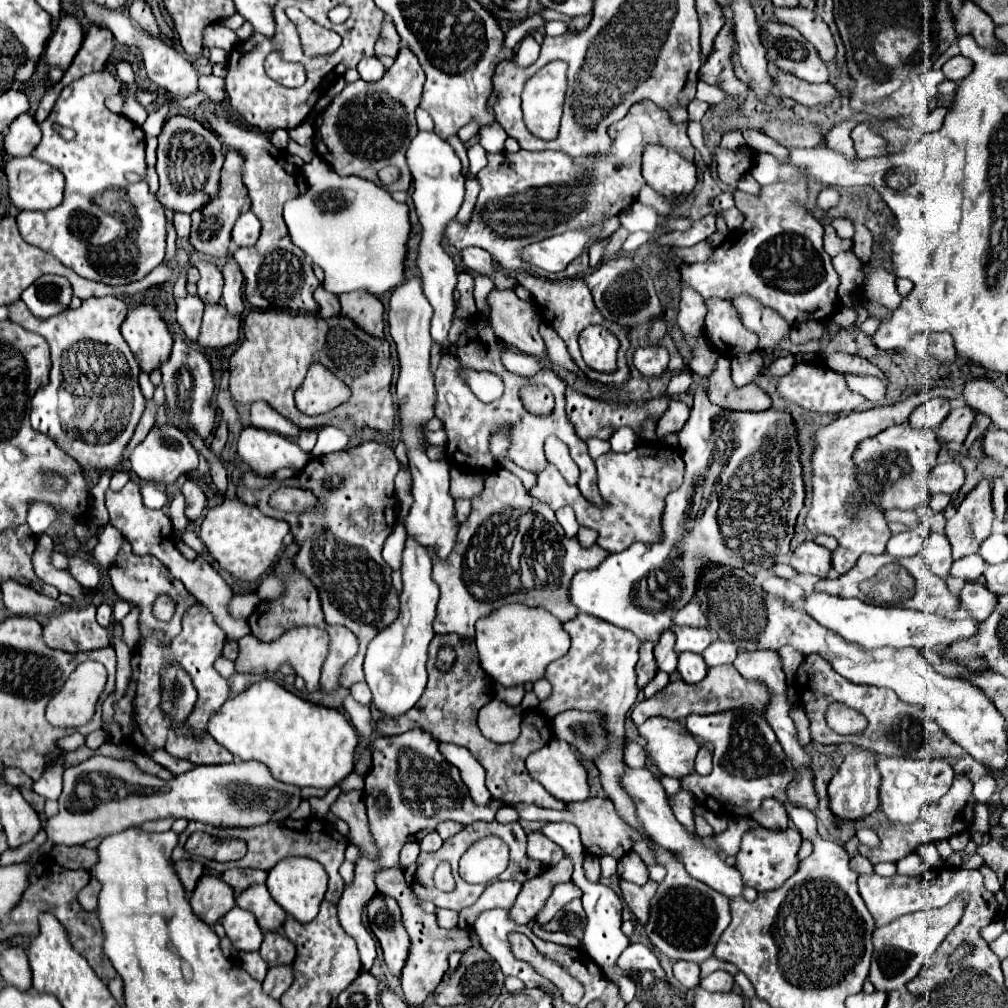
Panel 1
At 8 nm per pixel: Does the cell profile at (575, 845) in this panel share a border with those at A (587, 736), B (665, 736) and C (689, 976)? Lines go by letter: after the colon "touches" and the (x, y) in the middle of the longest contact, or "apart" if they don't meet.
A: apart
B: apart
C: apart

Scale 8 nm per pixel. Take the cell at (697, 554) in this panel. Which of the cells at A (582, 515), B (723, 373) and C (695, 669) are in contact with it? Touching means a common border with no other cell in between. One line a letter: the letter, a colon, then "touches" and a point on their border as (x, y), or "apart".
A: touches (663, 512)
B: touches (732, 410)
C: apart

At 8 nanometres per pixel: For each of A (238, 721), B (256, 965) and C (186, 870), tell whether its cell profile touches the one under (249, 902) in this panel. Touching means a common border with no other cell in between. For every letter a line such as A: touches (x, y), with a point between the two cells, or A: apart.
A: apart
B: apart
C: apart

